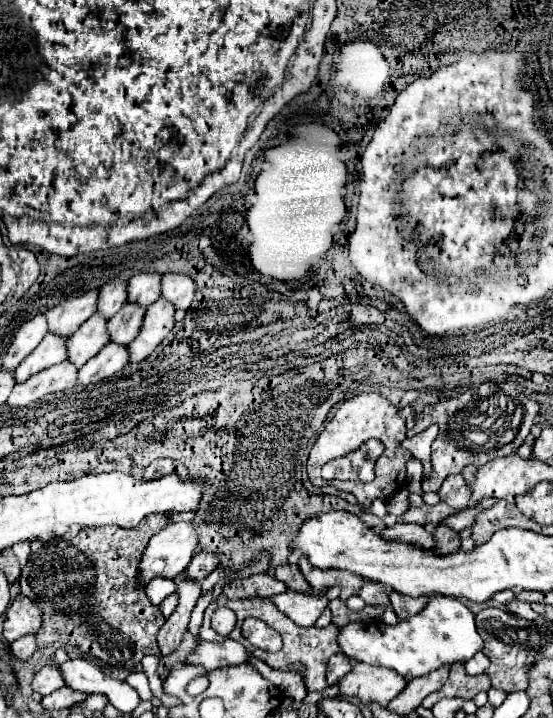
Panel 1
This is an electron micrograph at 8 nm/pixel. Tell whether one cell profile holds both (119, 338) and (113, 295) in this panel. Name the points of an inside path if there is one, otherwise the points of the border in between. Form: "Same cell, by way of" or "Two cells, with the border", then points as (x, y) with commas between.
Two cells, with the border (107, 319), (113, 318), (127, 303)

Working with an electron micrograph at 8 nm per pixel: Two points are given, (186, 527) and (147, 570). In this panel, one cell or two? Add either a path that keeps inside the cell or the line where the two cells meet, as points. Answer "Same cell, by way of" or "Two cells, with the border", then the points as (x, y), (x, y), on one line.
Same cell, by way of (147, 563)

